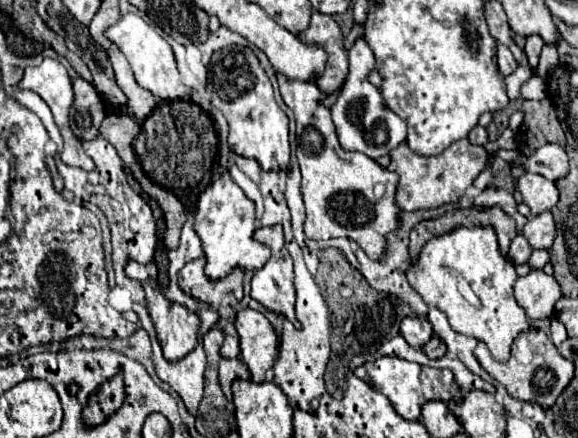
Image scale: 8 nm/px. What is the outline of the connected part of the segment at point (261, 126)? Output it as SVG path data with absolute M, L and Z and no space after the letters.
M230 45L212 55L208 65L208 91L212 95L212 105L224 113L230 125L230 149L246 159L256 159L262 171L288 171L288 117L278 107L272 85L248 47Z

